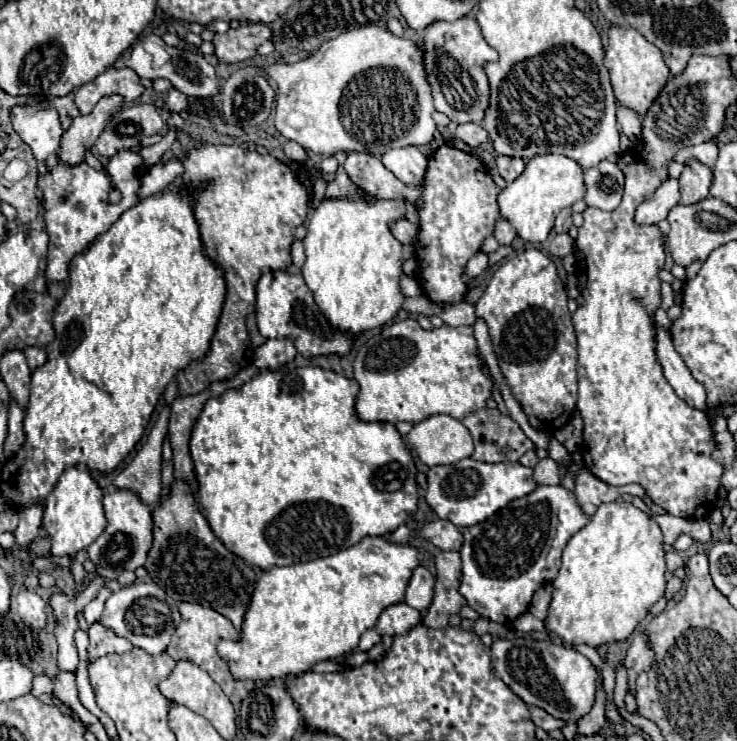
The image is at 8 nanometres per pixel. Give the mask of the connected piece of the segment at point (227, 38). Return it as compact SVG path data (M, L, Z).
M243 24L237 30L225 34L215 34L213 42L217 48L217 58L221 62L241 62L257 54L257 46L271 40L273 30L265 24Z

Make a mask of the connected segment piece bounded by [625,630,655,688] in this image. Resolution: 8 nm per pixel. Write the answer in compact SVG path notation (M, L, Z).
M639 630L635 634L631 646L627 648L627 654L625 654L625 668L627 668L627 676L629 676L629 688L635 688L635 684L633 684L635 678L641 672L647 672L653 662L655 662L655 652L649 648L645 630Z

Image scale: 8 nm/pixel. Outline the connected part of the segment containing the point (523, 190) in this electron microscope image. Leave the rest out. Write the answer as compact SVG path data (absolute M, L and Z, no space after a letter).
M543 154L527 160L523 174L513 180L505 190L501 190L497 202L501 216L513 224L523 242L545 242L557 212L573 206L577 200L585 196L583 168L561 154Z

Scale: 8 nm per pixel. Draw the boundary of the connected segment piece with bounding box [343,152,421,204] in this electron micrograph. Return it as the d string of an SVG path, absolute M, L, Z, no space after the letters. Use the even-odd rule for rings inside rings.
M351 152L345 160L345 170L363 190L371 192L373 196L383 198L401 198L409 204L417 204L421 198L421 192L417 188L405 186L401 180L395 178L393 172L389 172L379 158L367 154L367 152Z

